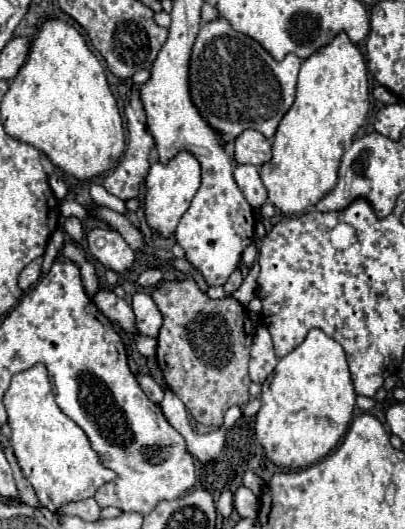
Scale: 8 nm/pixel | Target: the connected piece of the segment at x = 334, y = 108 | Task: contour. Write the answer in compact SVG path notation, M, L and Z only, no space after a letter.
M345 32L301 62L295 102L273 136L273 160L261 166L269 202L283 214L303 214L335 184L343 152L369 112L367 64Z

